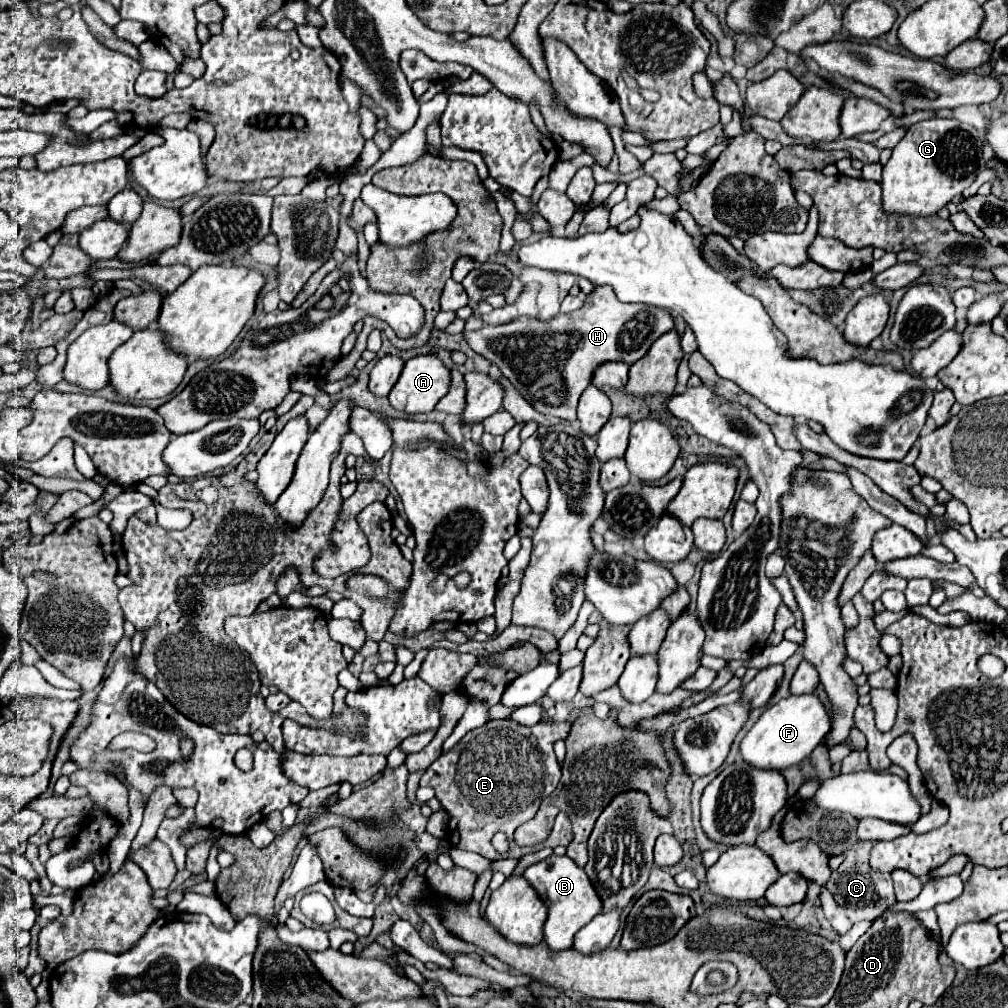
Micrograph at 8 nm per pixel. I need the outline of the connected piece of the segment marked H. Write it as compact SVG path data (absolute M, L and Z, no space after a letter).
M595 287L585 307L569 315L555 315L549 321L517 317L503 325L485 325L477 331L463 331L469 347L497 365L517 391L543 415L569 421L577 419L577 401L591 383L593 371L605 361L639 361L649 347L675 327L675 317L659 307L621 303L611 287Z

